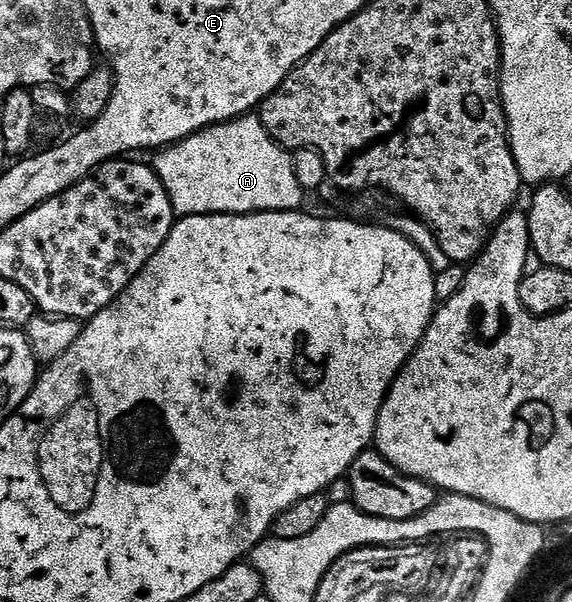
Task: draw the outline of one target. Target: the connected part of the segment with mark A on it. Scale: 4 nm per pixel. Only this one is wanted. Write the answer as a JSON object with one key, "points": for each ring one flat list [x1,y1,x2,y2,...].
{"points":[[257,114,242,115,239,119,230,119,227,123,217,123,211,127,206,127,195,135,189,135,186,139,181,139,178,143,171,143,169,147,161,148,153,156,152,166,154,172,160,177,164,189,174,206,175,216,185,217,188,215,255,215,261,211,297,211,303,205,302,198,304,192,300,181,296,181,296,169,292,169,292,154,287,148,281,147,274,138,264,129,261,118]]}

